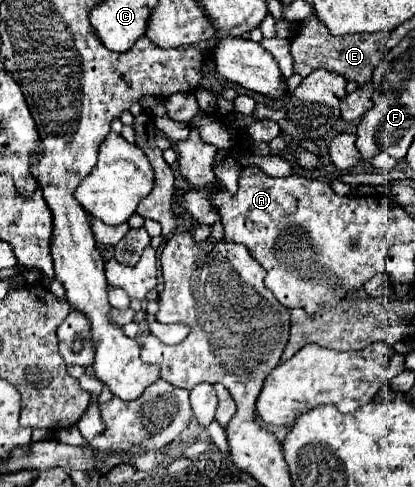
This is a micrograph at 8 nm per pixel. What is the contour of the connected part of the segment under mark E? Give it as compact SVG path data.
M310 16L300 22L296 38L290 40L290 54L294 60L294 74L300 74L306 78L310 72L324 68L328 72L336 72L344 76L346 80L356 82L358 86L372 82L372 72L388 52L386 40L392 32L376 32L376 34L352 34L352 36L340 36L334 38L324 24L320 24L318 16Z

